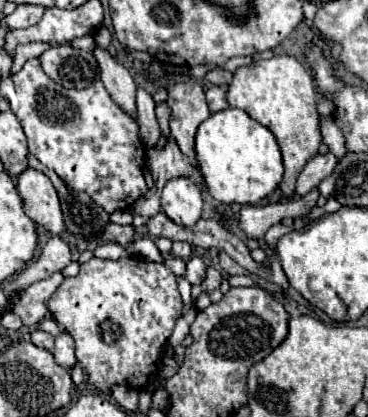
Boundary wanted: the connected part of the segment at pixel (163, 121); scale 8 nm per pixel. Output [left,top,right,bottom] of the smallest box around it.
[156,101,170,147]

